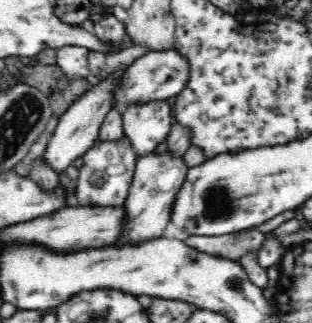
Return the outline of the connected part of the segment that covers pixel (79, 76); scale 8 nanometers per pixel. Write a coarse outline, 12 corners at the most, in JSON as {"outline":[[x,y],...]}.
{"outline":[[89,48],[56,49],[56,64],[71,82],[91,75]]}

